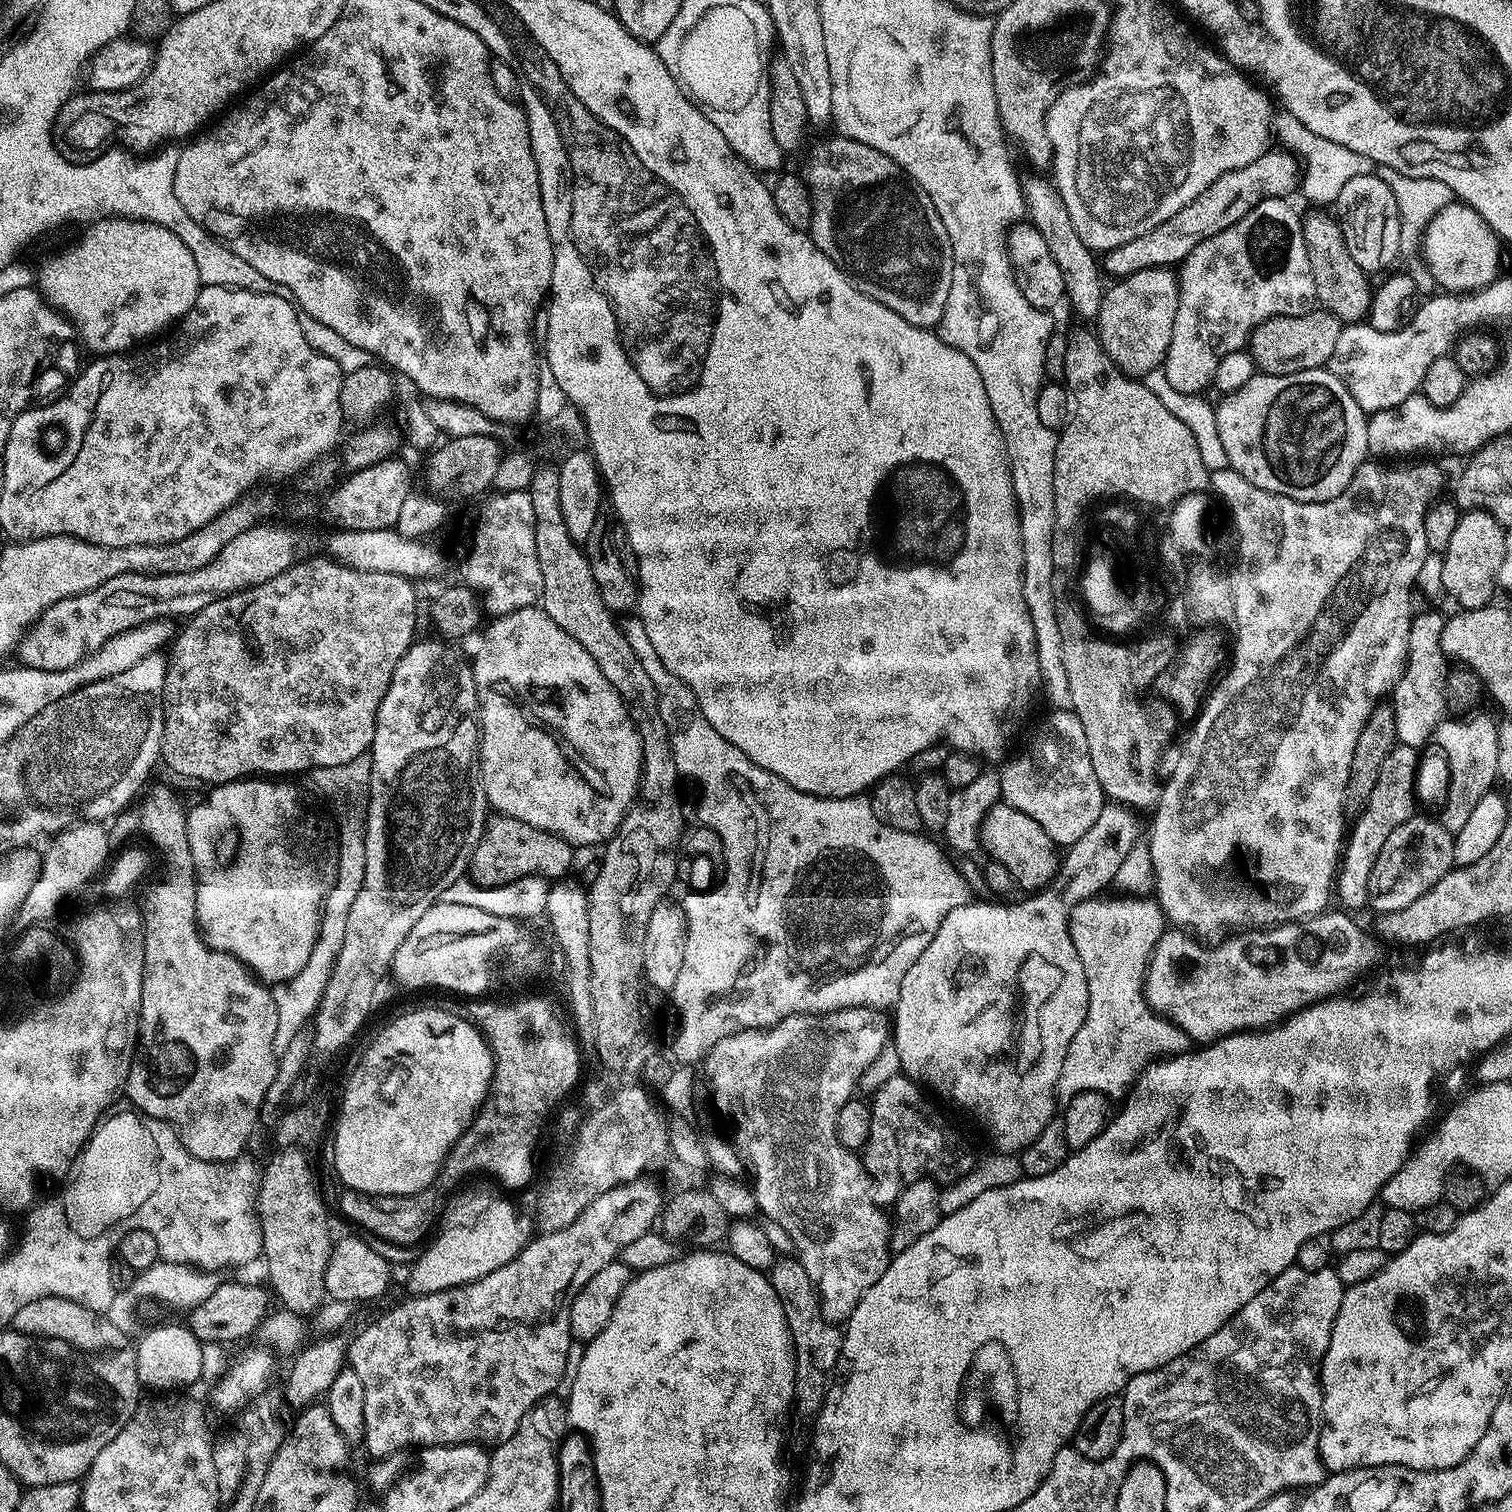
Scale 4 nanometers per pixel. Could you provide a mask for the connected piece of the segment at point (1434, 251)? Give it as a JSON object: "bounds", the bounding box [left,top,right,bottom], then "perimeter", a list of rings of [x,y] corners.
{"bounds":[1422,202,1502,294],"perimeter":[[[1463,202],[1446,205],[1431,221],[1422,233],[1424,242],[1424,264],[1427,275],[1445,293],[1467,294],[1477,288],[1485,288],[1501,275],[1500,248],[1502,241],[1488,223]]]}

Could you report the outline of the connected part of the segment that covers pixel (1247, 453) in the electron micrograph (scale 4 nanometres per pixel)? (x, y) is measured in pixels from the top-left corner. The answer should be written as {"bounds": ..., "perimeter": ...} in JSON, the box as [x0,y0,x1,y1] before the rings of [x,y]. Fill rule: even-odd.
{"bounds":[1215,367,1369,504],"perimeter":[[[1327,367],[1298,370],[1281,376],[1253,374],[1250,382],[1236,392],[1227,393],[1221,400],[1224,401],[1215,405],[1216,422],[1228,467],[1262,490],[1307,504],[1326,502],[1338,498],[1338,494],[1346,490],[1350,478],[1369,455],[1368,416],[1358,402],[1354,402],[1343,380]]]}

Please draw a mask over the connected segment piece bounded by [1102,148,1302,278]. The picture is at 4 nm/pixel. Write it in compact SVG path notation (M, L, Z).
M1270 148L1262 157L1256 158L1250 165L1230 171L1218 178L1199 196L1174 214L1173 218L1160 223L1153 230L1122 246L1112 248L1105 253L1103 267L1116 278L1129 276L1138 270L1153 267L1169 267L1177 265L1188 256L1194 246L1200 245L1206 238L1221 233L1238 222L1259 202L1273 199L1287 199L1291 193L1299 189L1302 170L1299 159L1282 148Z

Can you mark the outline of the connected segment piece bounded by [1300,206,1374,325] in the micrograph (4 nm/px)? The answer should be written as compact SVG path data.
M1320 206L1312 210L1303 213L1300 225L1306 242L1306 254L1310 258L1310 274L1314 274L1319 307L1337 316L1345 325L1363 321L1372 305L1374 291L1373 285L1368 285L1369 273L1362 271L1358 262L1350 258L1350 250L1346 250L1346 238L1342 238L1340 221L1335 215Z

